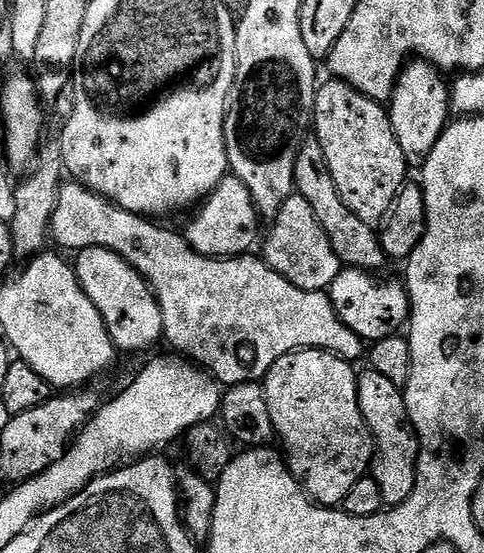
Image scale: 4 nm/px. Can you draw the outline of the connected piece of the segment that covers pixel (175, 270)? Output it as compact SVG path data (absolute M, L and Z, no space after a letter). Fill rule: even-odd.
M67 183L60 188L57 211L53 211L51 237L54 244L56 241L60 245L60 250L78 251L101 247L121 255L125 263L129 263L144 277L155 293L155 298L159 300L166 344L171 344L176 354L202 366L220 386L230 387L246 381L262 382L273 363L277 363L277 359L295 353L298 349L324 349L327 353L335 353L352 363L358 362L357 359L362 353L364 356L363 338L349 331L345 323L341 323L326 292L306 293L293 287L289 279L277 275L277 271L267 266L266 261L259 255L201 255L191 248L182 232L174 233L163 225L154 225L155 223L138 213L125 211L112 201L106 201L101 194L86 189L84 185Z

